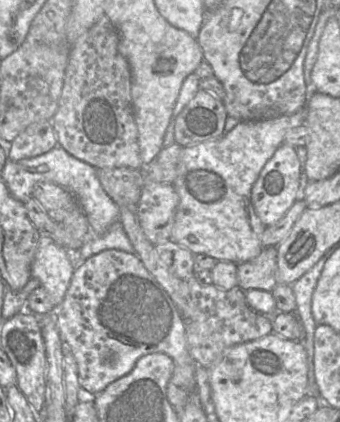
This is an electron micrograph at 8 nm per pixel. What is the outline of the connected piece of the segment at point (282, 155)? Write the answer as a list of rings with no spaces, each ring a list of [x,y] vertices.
[[[282,143],[262,168],[251,190],[254,211],[265,227],[276,224],[296,201],[300,183],[300,161],[292,147]]]

